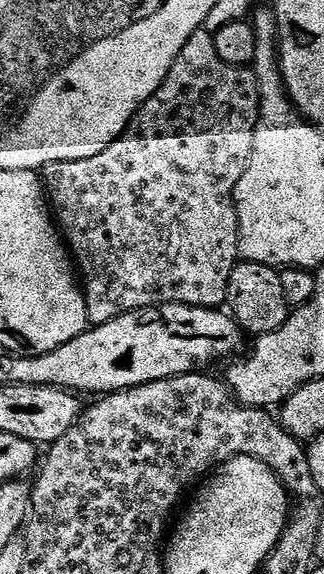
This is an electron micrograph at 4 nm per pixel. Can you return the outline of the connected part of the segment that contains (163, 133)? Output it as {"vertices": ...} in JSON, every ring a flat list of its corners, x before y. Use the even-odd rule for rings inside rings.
{"vertices":[[164,80,161,86,153,95,139,107,130,124,112,144,105,144,102,148,92,151,90,154,83,154,80,160,63,160,60,164,51,164,45,171,45,188,49,193,49,203,73,249,76,257,83,256,83,264,87,267,87,284,85,280,85,295,87,298,87,319,92,325,104,324,113,318,117,318,126,312,136,312,138,308,150,308,164,304,185,304,193,308,219,308,227,303,227,291,229,290,229,274,233,274,235,265,240,259,239,255,239,215,235,209,235,191,237,182,241,182,241,174,245,174,245,166,249,166,249,154,253,154,253,138,189,138,189,110,183,110,183,94,167,94,167,84]]}

